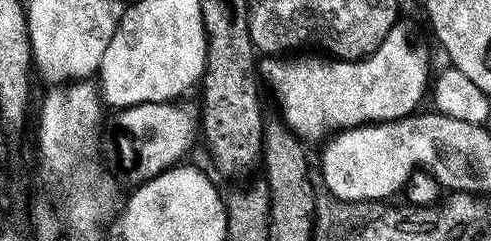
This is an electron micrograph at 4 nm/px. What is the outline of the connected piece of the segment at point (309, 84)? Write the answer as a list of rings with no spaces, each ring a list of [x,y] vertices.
[[[396,23],[377,51],[361,61],[319,57],[299,57],[296,61],[267,59],[261,65],[262,80],[271,84],[283,108],[281,120],[304,143],[319,143],[336,131],[409,116],[420,108],[419,100],[429,89],[427,49],[403,23]]]

